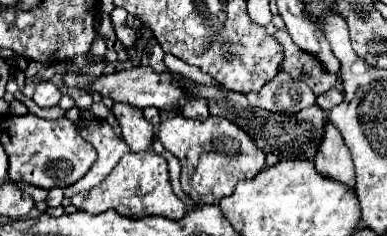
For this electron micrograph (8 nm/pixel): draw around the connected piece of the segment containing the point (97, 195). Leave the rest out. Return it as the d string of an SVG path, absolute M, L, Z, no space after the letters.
M130 152L120 158L120 162L114 166L114 170L106 176L106 180L92 188L88 194L76 194L70 198L70 202L88 214L100 214L108 208L120 212L128 218L144 218L144 216L164 216L170 220L180 220L186 214L184 202L172 192L170 180L168 180L168 164L166 158L148 152Z

